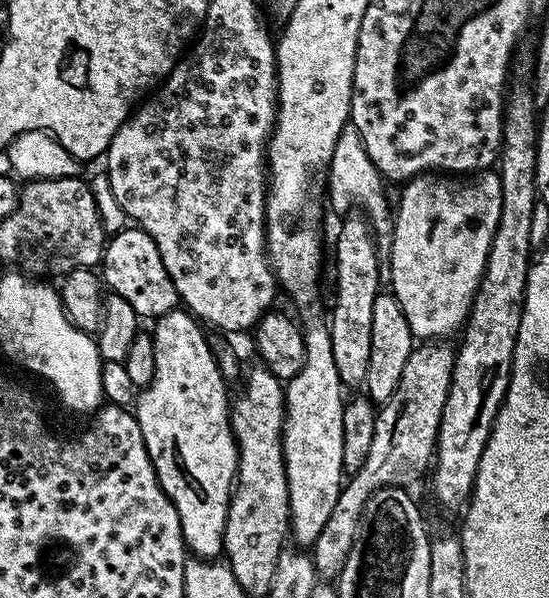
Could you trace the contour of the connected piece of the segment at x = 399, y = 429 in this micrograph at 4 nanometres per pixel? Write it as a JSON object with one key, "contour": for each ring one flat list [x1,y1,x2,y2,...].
{"contour":[[424,341,413,346,410,357,406,357,398,389,394,389,394,397,390,397,390,401,383,403,375,412,376,424,370,453,366,454,362,467,341,486,338,502,326,520,326,526,310,545,312,563,321,580,332,581,342,573,360,528,364,506,372,494,383,487,407,488,408,483,414,482,433,462,436,434,442,421,442,405,446,405,446,393,450,389,456,360,451,346,440,345,436,341]]}

